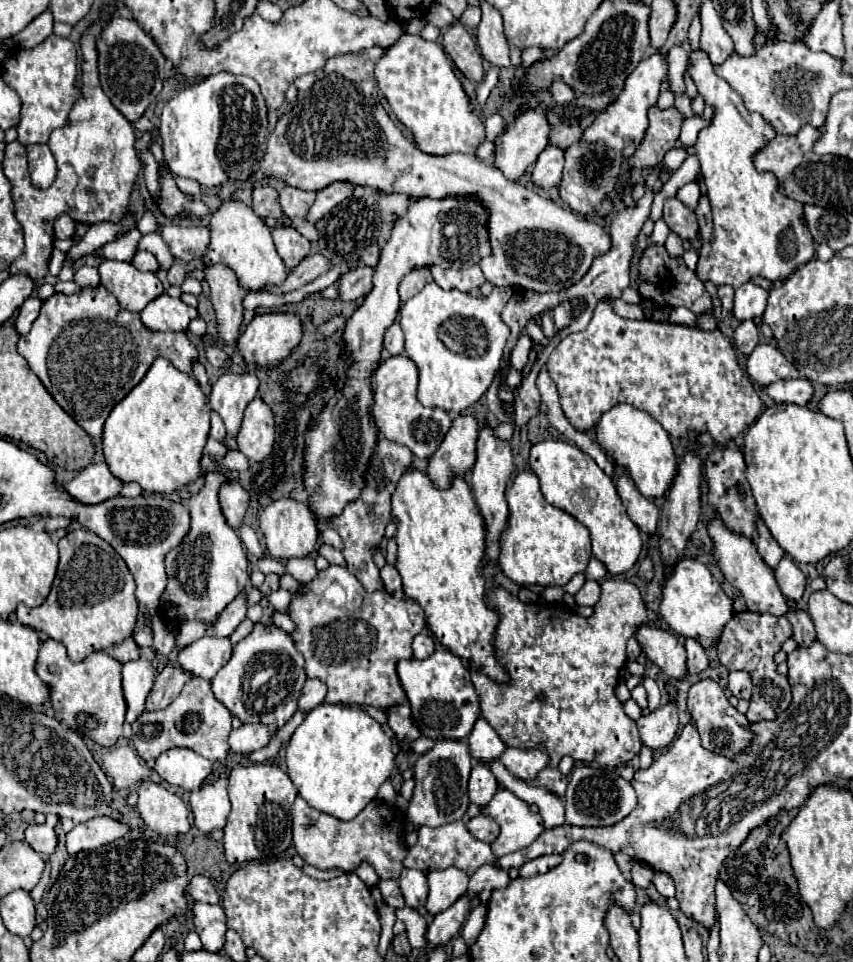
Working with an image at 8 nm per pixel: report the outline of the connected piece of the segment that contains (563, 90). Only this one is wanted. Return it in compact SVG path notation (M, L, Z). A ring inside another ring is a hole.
M552 83L552 87L550 87L550 93L552 93L552 97L556 99L556 103L568 103L568 101L572 101L574 99L574 91L572 89L568 89L568 85L564 85L564 83Z

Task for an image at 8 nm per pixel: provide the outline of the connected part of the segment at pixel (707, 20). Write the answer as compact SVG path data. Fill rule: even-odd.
M712 1L702 3L700 19L702 19L700 47L708 53L708 57L714 65L722 65L734 53L734 43L732 43L730 35L724 31L722 21L720 21L718 13L714 11Z

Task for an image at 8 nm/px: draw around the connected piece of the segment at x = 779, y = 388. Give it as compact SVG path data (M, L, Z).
M808 379L776 381L768 385L766 391L776 403L796 403L796 405L806 405L814 395L814 387Z

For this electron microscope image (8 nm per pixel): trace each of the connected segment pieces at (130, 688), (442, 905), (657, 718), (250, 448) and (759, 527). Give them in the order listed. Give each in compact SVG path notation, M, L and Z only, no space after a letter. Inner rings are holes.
M144 657L124 663L122 691L128 705L128 711L126 711L128 723L132 723L144 711L144 701L154 685L154 677L156 677L156 667Z
M454 867L428 873L430 893L426 901L426 911L436 915L448 909L450 905L454 905L456 899L466 893L468 881L470 877L462 869L454 869Z
M666 683L666 691L670 697L670 703L652 711L650 715L642 715L636 721L642 743L646 743L650 749L662 749L670 745L670 741L676 737L676 731L678 731L678 709L674 703L678 697L678 689Z
M254 397L246 405L236 443L252 461L264 461L270 455L274 447L274 417L260 397Z
M760 515L756 517L756 537L754 537L754 541L756 541L758 553L762 555L762 559L766 561L766 565L774 569L778 565L778 561L784 557L784 551L780 549L780 545L776 543L776 539L770 535L770 531L764 525L764 521L762 521Z

